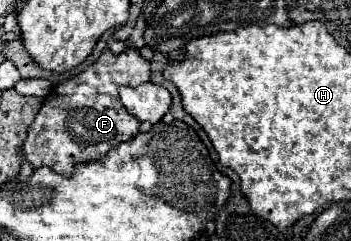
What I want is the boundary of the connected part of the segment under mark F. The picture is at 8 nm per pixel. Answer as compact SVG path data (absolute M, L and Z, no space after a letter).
M125 49L123 55L101 55L91 67L45 97L41 111L29 125L23 145L27 161L35 169L47 165L61 175L71 175L75 165L95 161L115 145L133 139L135 133L139 133L139 121L123 109L119 87L141 85L145 81L149 81L149 61L145 61L137 49Z

